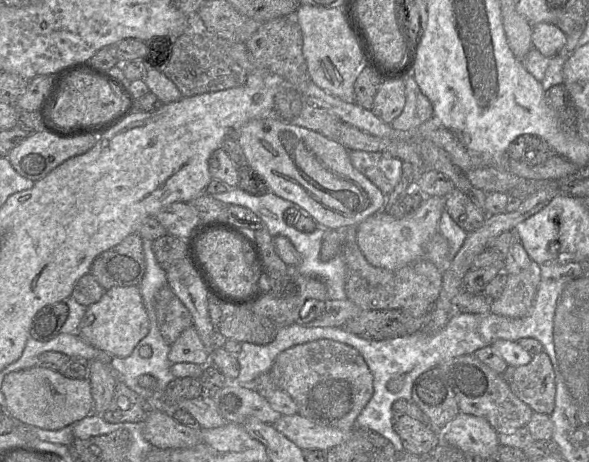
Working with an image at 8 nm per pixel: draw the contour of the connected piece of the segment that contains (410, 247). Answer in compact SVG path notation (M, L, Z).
M432 196L424 199L414 212L403 218L395 218L379 211L356 227L358 247L369 264L386 270L397 270L424 259L426 246L438 232L439 220L444 209L444 198Z

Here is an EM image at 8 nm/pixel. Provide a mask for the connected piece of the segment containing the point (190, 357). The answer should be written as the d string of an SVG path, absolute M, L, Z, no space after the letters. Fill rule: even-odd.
M193 326L185 329L170 346L168 360L171 364L189 362L201 366L210 363L210 356Z

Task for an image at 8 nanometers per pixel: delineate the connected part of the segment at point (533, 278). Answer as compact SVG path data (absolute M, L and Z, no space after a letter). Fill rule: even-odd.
M535 262L519 274L508 275L503 293L491 304L491 313L509 318L524 317L531 309L540 283Z

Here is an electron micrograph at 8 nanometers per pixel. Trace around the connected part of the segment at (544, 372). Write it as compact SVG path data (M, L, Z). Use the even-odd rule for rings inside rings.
M545 352L534 355L529 364L508 366L502 373L514 395L528 405L533 413L551 415L555 407L555 374L549 356Z

